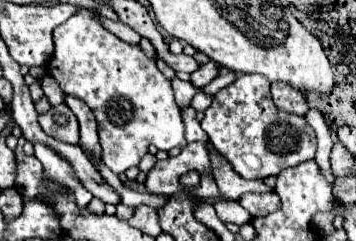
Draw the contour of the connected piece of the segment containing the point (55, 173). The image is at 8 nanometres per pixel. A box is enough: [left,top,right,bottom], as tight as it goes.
[35,145,91,207]

